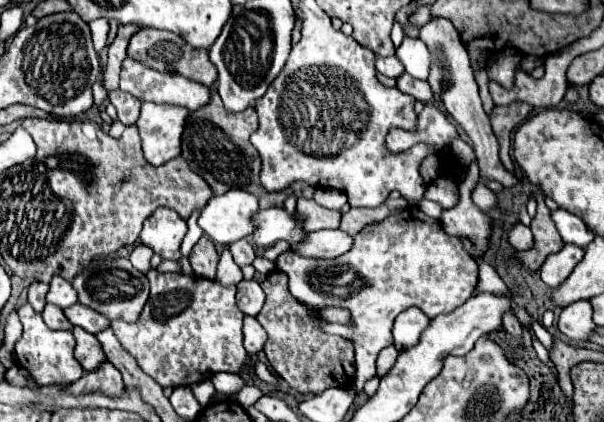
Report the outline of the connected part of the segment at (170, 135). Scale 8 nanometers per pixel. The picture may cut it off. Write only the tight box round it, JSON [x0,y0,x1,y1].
[138,103,188,165]

